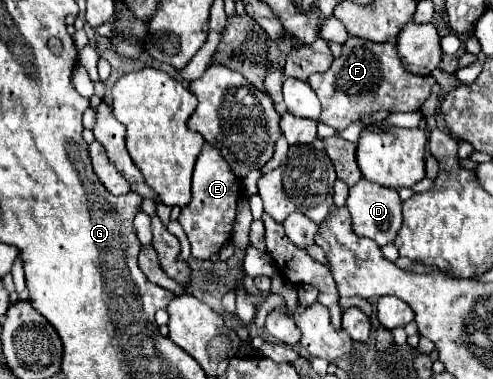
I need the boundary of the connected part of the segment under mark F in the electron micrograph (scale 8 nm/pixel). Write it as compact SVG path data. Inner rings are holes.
M349 36L343 44L343 52L333 60L331 68L321 74L309 76L309 86L315 90L321 102L321 122L333 130L345 130L351 122L359 120L363 114L377 110L387 112L413 112L429 98L433 76L409 74L401 60L397 58L397 48L393 42L371 42L357 36Z

